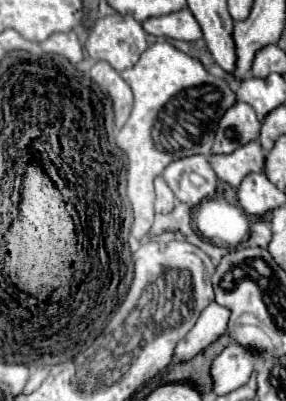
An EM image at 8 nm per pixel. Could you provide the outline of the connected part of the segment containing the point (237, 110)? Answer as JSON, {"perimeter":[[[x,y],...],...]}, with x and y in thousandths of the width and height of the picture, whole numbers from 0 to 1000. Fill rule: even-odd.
{"perimeter":[[[829,252],[787,277],[787,287],[766,302],[745,382],[808,382],[822,377],[822,367],[899,347],[906,317],[913,307],[892,292],[892,277],[871,262]]]}

